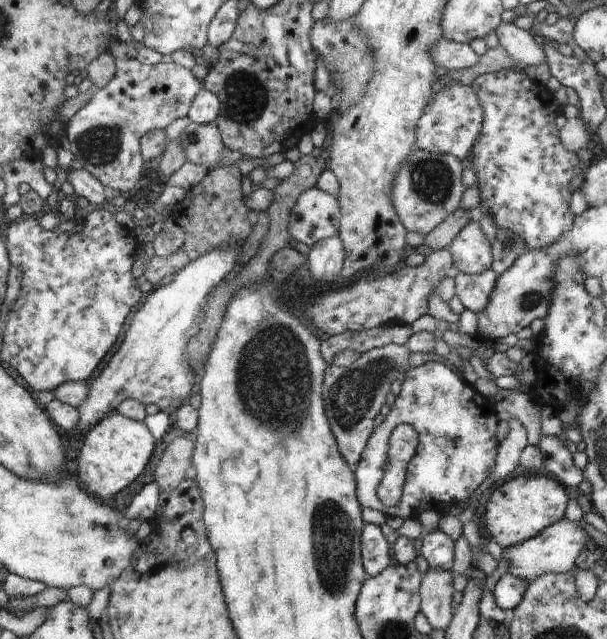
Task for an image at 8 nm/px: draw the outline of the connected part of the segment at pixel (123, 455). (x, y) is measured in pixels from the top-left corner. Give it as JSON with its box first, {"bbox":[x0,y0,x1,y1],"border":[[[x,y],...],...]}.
{"bbox":[77,412,157,500],"border":[[[117,412],[110,413],[93,425],[81,439],[83,447],[77,457],[77,480],[87,486],[89,493],[102,500],[115,497],[143,473],[157,444],[142,422],[129,419]]]}

